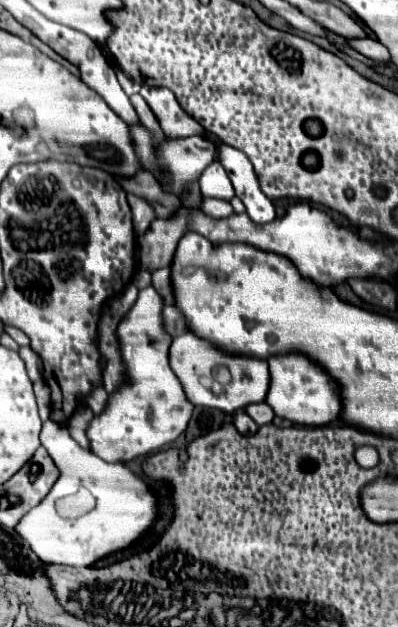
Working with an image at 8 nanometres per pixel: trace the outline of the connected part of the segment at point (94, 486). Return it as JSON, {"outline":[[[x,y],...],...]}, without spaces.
{"outline":[[[52,420],[44,422],[40,442],[52,456],[54,464],[60,468],[60,478],[44,498],[44,504],[56,504],[58,498],[76,494],[80,488],[90,490],[96,500],[96,506],[90,512],[76,518],[80,520],[80,544],[84,544],[84,558],[96,562],[110,552],[122,550],[138,540],[152,526],[156,518],[156,498],[148,490],[148,486],[124,464],[108,464],[102,458],[96,458],[96,454],[92,454],[90,450],[82,450],[70,438],[66,426]]]}

